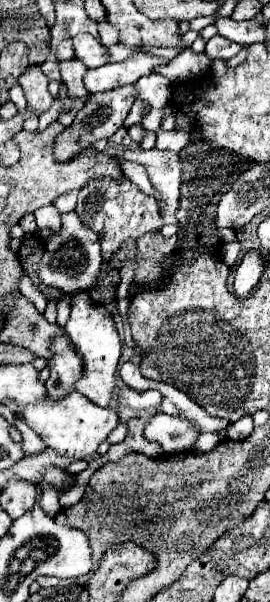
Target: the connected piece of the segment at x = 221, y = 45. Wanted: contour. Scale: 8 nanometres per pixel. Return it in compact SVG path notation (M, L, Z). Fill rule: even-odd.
M216 34L206 43L204 53L214 61L214 59L230 59L238 51L240 51L238 43L230 42L230 40Z

